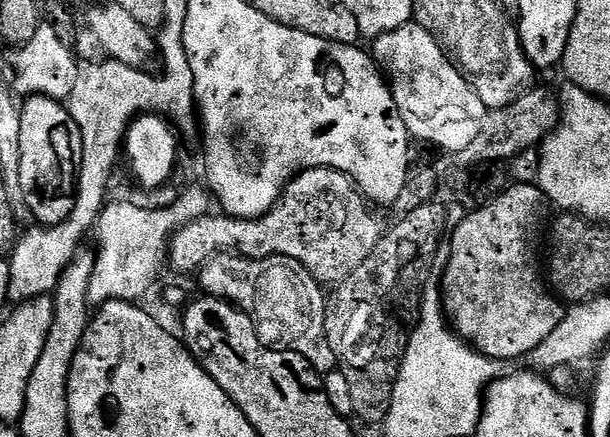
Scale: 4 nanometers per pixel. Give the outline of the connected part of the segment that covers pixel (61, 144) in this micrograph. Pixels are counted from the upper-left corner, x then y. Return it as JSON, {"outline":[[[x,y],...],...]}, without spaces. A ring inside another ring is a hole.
{"outline":[[[30,97],[21,108],[20,121],[20,173],[18,185],[26,194],[26,207],[34,214],[33,222],[43,227],[55,227],[72,213],[78,196],[78,169],[82,165],[82,134],[69,110],[61,102],[41,97]]]}

